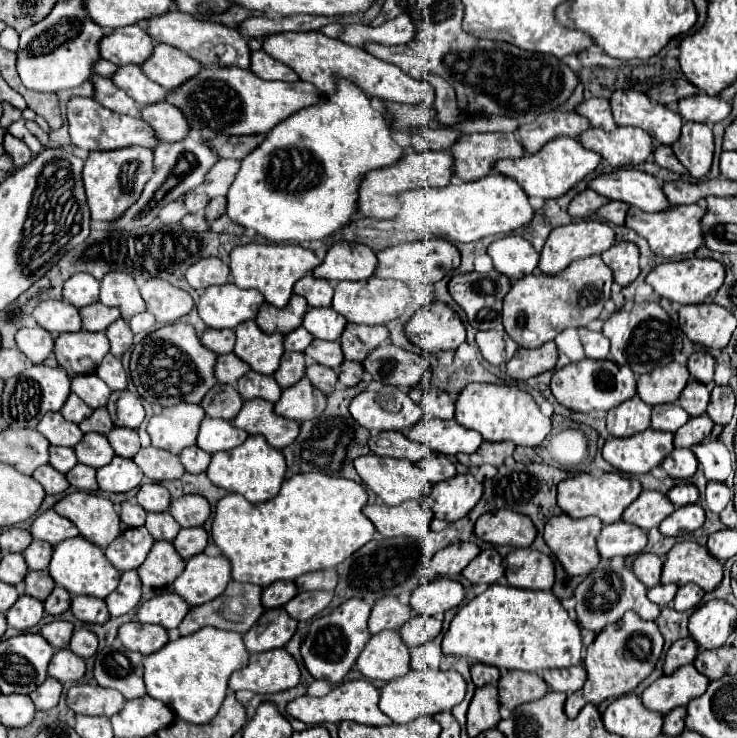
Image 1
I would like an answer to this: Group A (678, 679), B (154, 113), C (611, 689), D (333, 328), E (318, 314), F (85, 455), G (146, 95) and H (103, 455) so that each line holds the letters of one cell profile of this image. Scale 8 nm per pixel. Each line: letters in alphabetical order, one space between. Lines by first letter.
A
B
C
D E
F H
G

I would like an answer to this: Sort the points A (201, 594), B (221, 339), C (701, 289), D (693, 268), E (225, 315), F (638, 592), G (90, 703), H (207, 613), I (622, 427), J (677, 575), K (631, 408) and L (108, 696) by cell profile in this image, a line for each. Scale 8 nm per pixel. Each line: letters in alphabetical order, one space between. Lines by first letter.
A
B
C D
E
F
G L
H
I K
J

